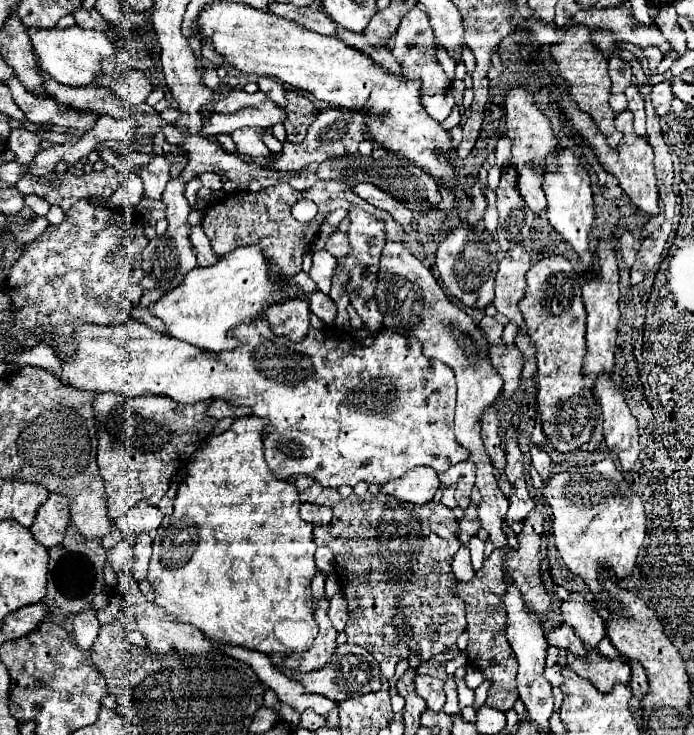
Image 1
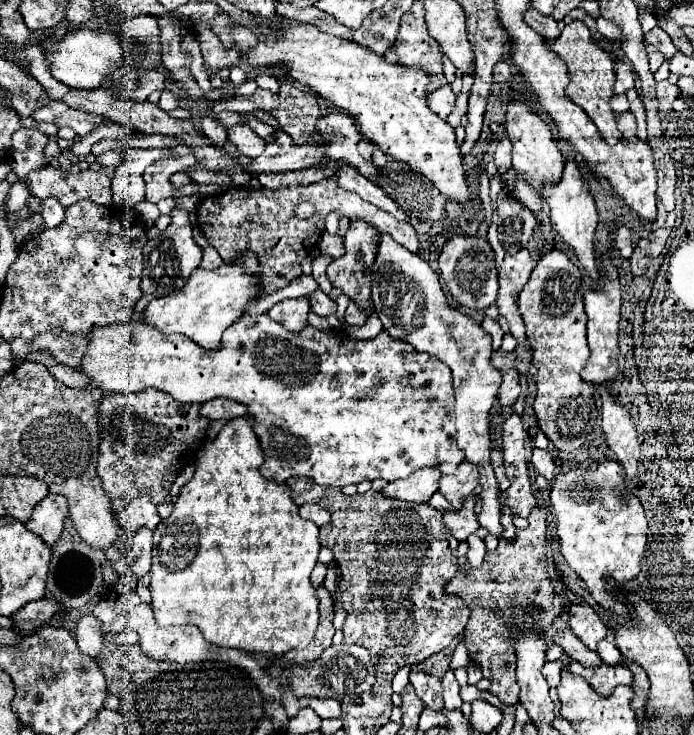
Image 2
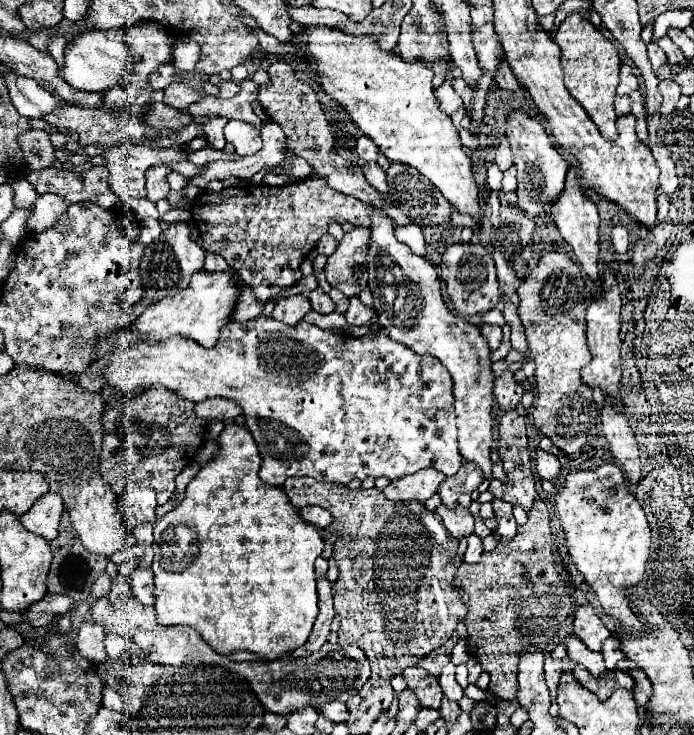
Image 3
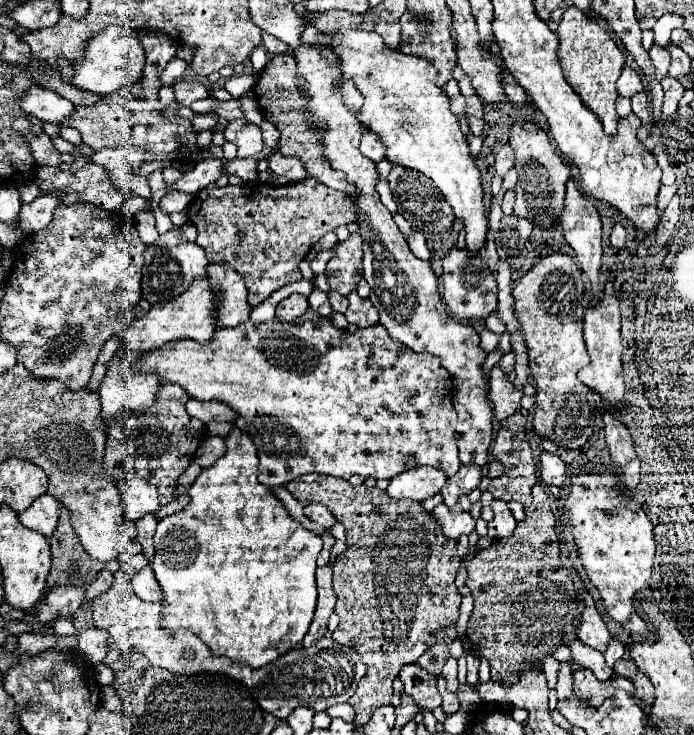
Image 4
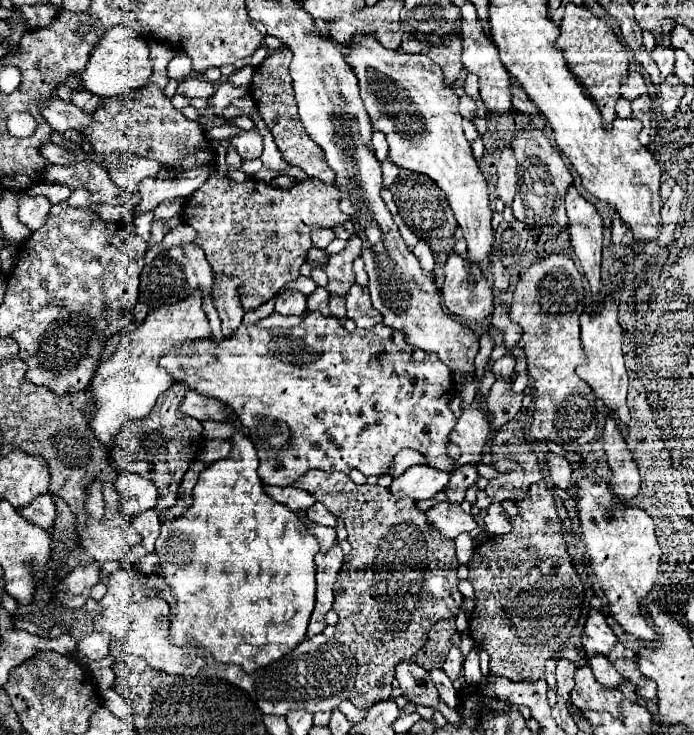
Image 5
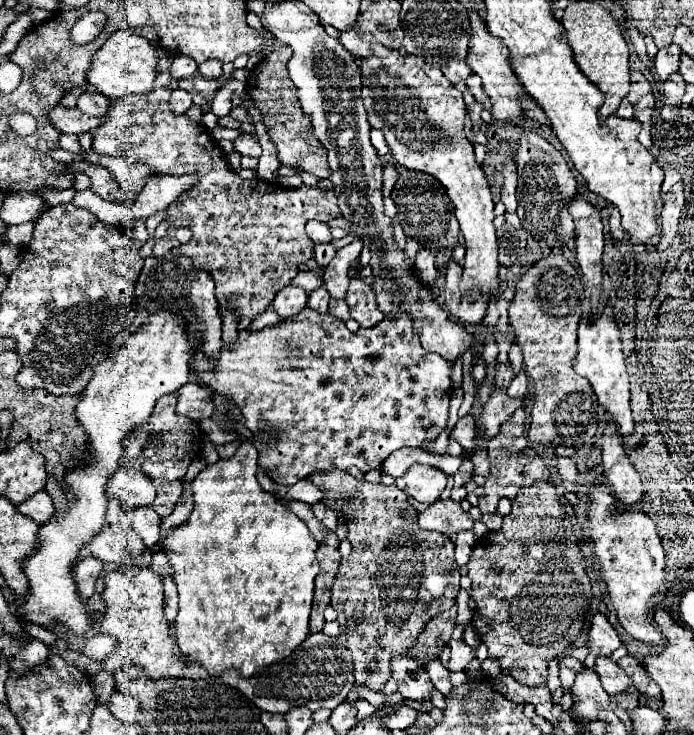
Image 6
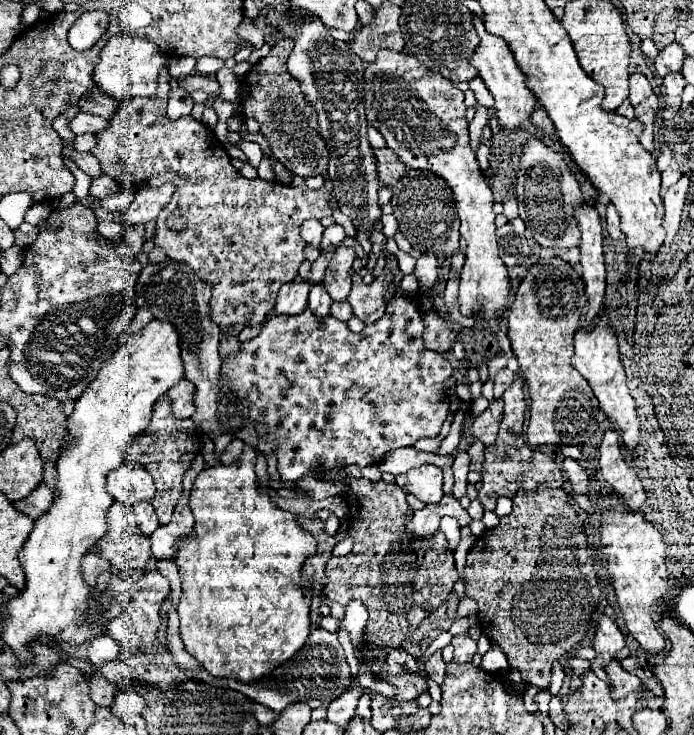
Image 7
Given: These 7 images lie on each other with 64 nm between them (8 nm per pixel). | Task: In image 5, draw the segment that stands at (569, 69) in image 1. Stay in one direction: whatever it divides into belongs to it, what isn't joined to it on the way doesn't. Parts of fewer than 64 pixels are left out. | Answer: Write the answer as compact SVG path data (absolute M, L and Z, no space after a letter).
M568 4L564 18L560 22L560 36L556 46L564 52L564 60L570 68L570 72L580 80L584 86L584 92L594 100L596 108L602 114L604 128L610 130L612 122L616 118L614 106L620 98L620 84L628 74L628 52L612 32L612 28L596 18L588 6L576 6Z

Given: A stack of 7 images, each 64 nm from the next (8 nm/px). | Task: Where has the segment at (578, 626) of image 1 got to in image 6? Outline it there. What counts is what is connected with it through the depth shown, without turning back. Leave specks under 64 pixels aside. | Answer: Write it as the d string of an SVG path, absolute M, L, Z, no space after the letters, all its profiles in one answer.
M594 614L590 632L588 632L588 658L584 660L586 668L594 670L594 660L598 656L610 656L616 648L622 646L618 632L612 628L604 614Z

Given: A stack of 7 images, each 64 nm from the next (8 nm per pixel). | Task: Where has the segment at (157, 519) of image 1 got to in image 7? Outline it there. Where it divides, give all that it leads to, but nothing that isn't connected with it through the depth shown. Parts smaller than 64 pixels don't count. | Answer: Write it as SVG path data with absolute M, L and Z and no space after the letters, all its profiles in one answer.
M122 462L116 470L112 470L108 474L106 490L114 500L118 500L126 506L132 506L140 500L152 500L156 486L154 486L148 470L132 464L132 462L128 462L128 464Z

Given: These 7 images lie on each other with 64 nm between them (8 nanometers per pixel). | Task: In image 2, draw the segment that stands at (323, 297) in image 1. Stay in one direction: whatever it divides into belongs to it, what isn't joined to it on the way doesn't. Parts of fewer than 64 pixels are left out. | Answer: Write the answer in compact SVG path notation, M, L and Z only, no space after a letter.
M314 290L310 296L310 306L312 306L312 312L316 312L318 316L332 316L336 312L336 304L330 296L326 296L322 290Z

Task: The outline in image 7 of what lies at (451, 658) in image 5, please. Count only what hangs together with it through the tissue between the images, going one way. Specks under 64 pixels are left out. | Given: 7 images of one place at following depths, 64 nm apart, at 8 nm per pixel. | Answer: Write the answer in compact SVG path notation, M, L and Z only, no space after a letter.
M468 634L454 636L452 646L454 646L454 662L456 664L472 662L472 656L476 654L476 642Z

